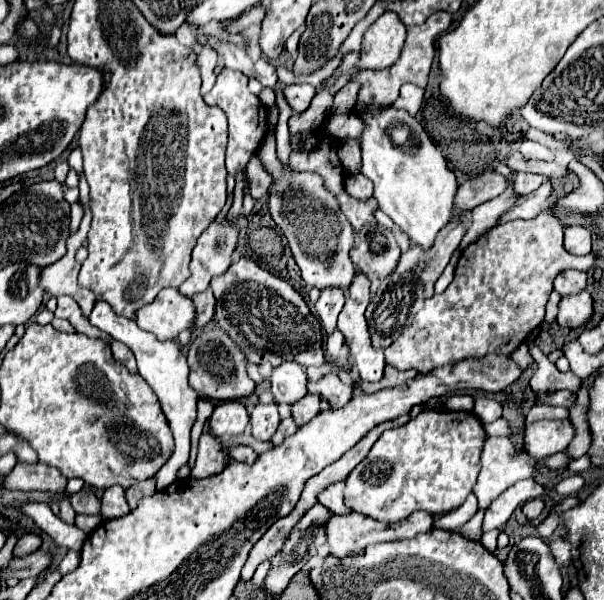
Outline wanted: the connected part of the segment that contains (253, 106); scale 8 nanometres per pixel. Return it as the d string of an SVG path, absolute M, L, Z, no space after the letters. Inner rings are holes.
M222 69L222 73L218 75L216 85L212 87L210 93L204 95L204 101L210 107L220 107L226 117L228 117L228 151L226 151L226 167L230 175L236 175L238 171L244 171L250 157L256 153L264 133L266 133L266 121L268 121L268 109L258 101L256 95L250 93L248 89L248 77L238 73L238 71L230 71L230 69Z

